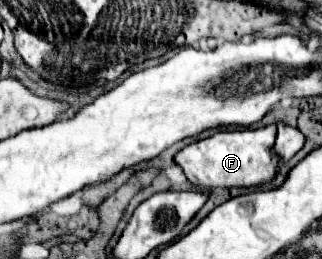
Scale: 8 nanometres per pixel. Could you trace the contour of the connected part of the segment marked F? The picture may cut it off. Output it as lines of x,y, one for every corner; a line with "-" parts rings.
276,124
264,128
246,128
246,130
222,130
206,140
198,140
182,148
174,160
184,170
186,178
200,188
252,188
262,186
280,170
280,156
274,152

